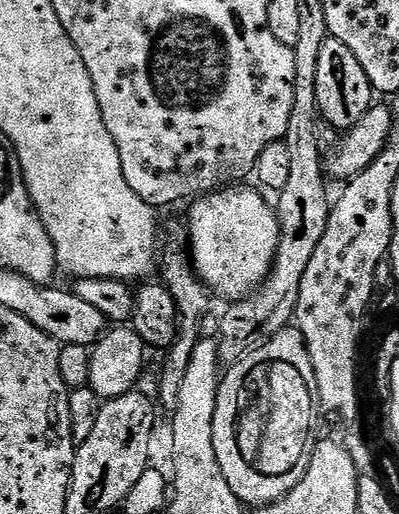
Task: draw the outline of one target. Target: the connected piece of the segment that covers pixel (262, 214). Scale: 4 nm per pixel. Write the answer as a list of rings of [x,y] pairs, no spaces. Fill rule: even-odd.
[[[228,186],[198,197],[190,205],[191,217],[187,220],[187,228],[191,231],[189,255],[195,272],[216,297],[224,296],[227,302],[250,296],[267,279],[279,250],[279,217],[272,201],[270,204],[266,200],[268,197],[258,187],[255,187],[256,189],[243,187],[247,186]]]

